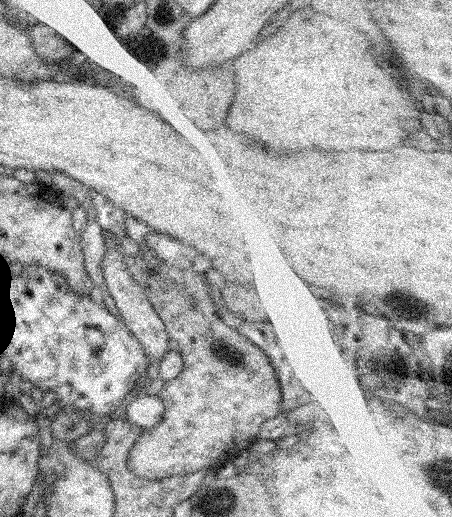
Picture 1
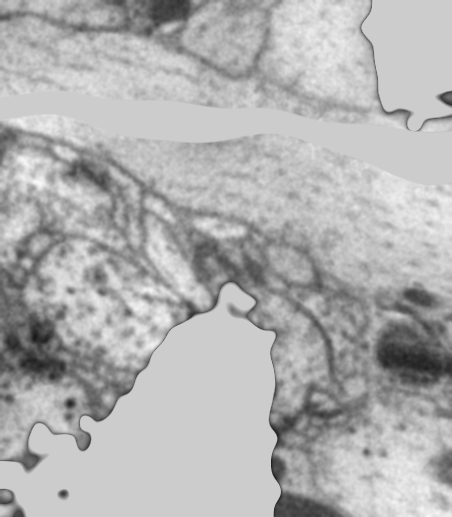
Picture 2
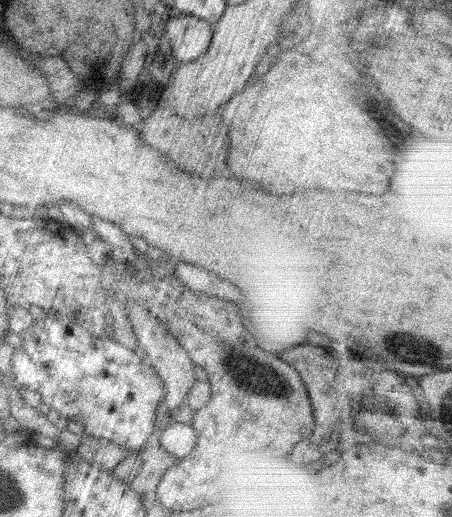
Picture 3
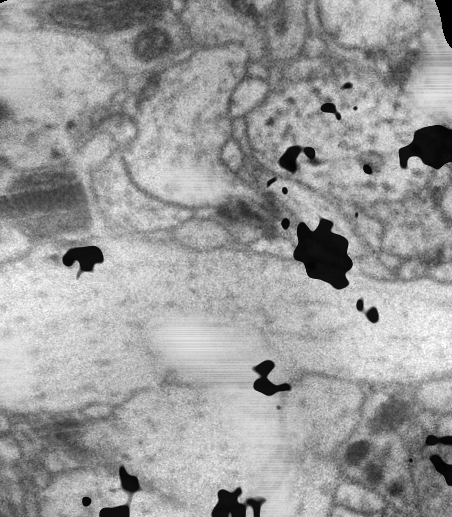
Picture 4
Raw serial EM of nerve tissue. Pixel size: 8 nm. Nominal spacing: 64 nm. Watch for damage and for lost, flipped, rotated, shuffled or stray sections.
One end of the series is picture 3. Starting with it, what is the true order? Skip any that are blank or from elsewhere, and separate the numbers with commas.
3, 1, 2, 4

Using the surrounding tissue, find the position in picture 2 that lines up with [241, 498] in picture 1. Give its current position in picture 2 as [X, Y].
[291, 471]

